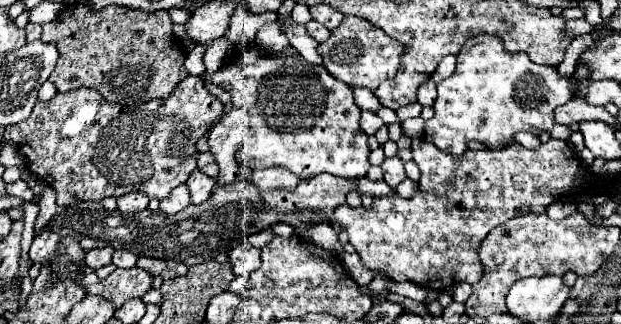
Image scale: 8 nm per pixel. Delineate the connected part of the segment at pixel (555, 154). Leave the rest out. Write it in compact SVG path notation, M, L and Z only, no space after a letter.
M413 139L413 161L421 169L419 191L413 197L377 197L371 209L353 209L345 203L333 211L327 223L341 225L341 229L349 235L349 243L361 255L361 261L367 269L381 271L393 281L411 281L435 291L445 291L461 281L475 283L483 275L481 259L477 259L477 247L493 227L505 223L509 217L515 217L519 209L545 213L545 207L563 195L577 198L579 195L597 193L587 191L586 186L576 188L575 173L581 163L571 153L575 151L565 141L549 139L535 151L529 151L519 143L511 143L499 151L467 151L465 155L461 155L461 159L457 159L455 155L437 151L437 147L423 139Z

